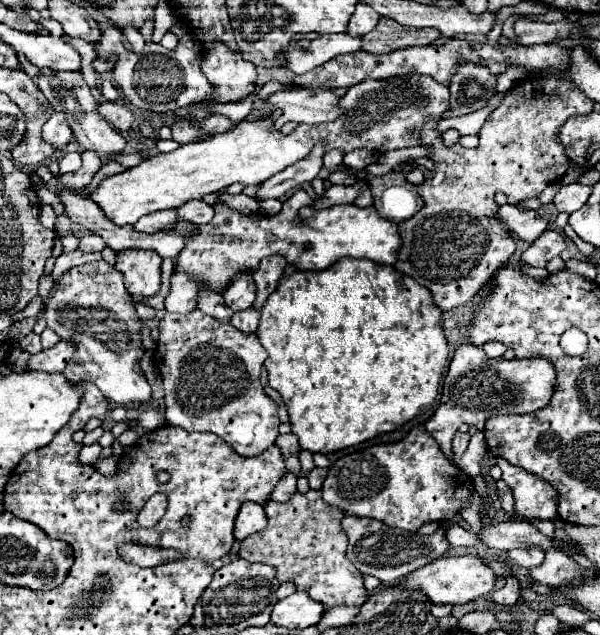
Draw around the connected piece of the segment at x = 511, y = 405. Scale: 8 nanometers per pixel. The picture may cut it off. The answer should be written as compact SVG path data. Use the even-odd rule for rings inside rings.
M475 344L457 346L453 360L449 364L443 388L443 400L435 414L423 424L427 432L437 440L439 448L447 458L451 454L453 434L461 424L473 424L477 430L483 430L487 418L495 414L523 414L543 408L551 400L555 388L555 370L545 358L535 360L501 360L487 358L485 352Z

